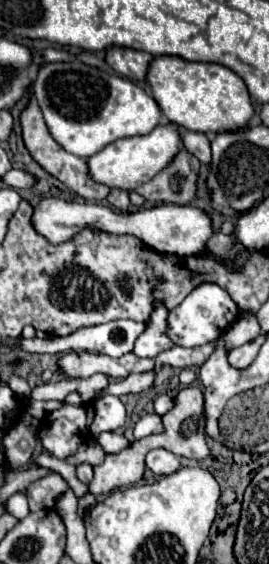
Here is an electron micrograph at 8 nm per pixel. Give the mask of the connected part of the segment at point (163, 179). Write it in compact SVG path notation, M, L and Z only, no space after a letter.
M186 148L174 156L172 164L160 170L148 184L142 184L136 194L152 204L188 204L196 194L200 162Z

